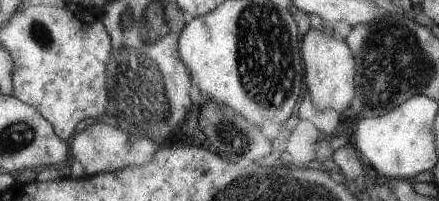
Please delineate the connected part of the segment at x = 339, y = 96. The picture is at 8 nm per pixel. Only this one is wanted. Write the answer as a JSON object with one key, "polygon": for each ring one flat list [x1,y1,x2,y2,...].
{"polygon":[[318,28,308,29,301,40,301,54,305,59,305,84,308,84,307,94,315,110,331,108,340,113,351,106,356,96,356,59,344,40,333,38,333,34,327,28]]}

